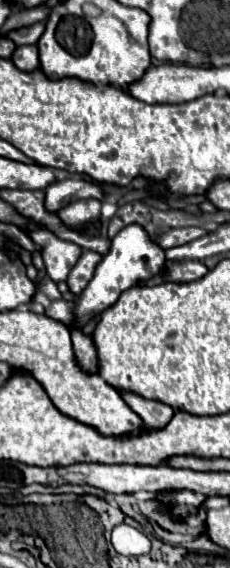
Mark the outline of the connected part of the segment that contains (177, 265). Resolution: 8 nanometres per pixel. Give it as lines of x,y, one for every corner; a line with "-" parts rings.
188,260
188,262
166,262
168,280
172,282
192,282
208,274
208,268
202,262

